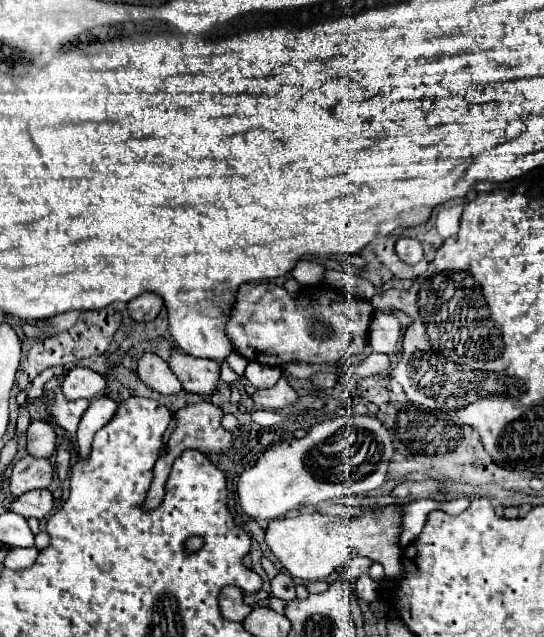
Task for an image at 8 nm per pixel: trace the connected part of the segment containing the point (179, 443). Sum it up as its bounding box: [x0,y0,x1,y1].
[147,401,235,509]

